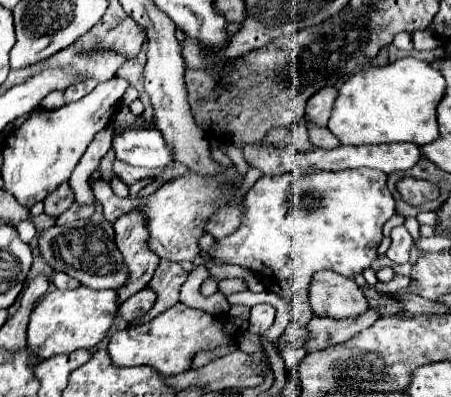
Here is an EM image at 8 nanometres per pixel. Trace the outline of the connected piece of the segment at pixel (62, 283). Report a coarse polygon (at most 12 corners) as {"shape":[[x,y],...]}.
{"shape":[[61,272],[53,274],[53,284],[59,290],[81,286],[79,280]]}

